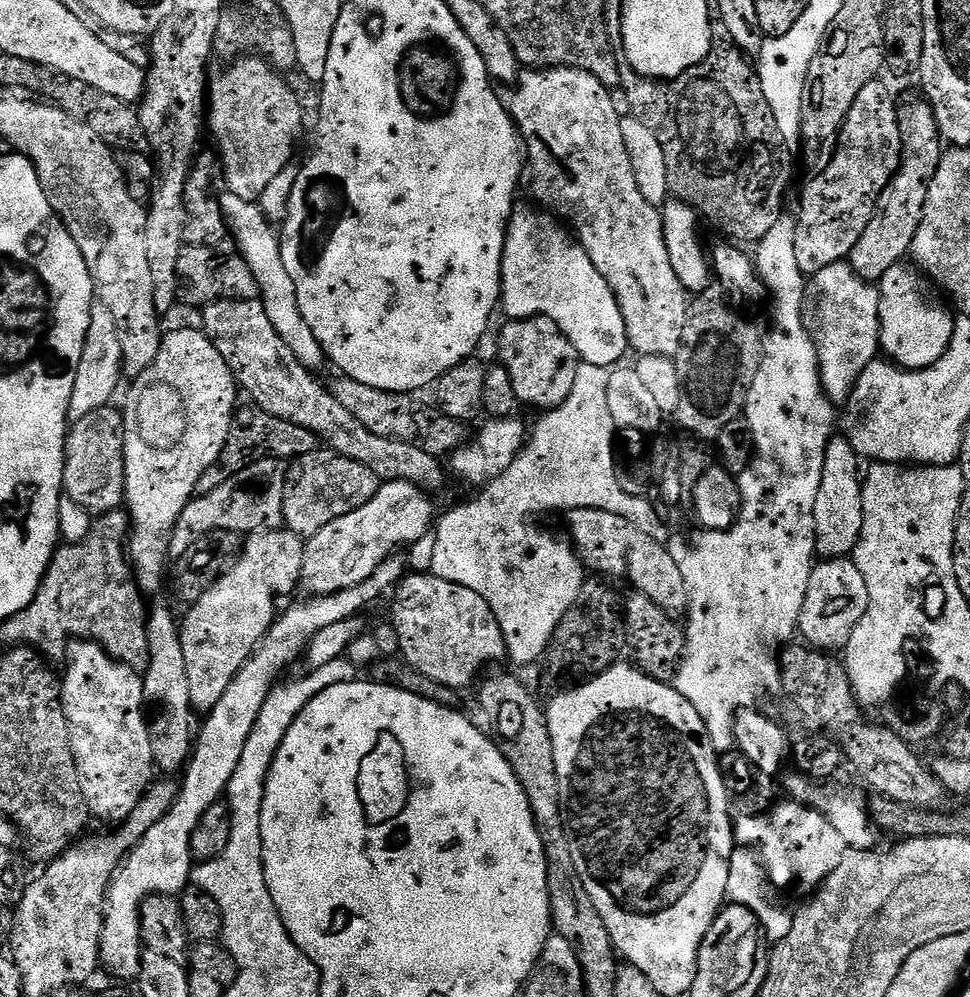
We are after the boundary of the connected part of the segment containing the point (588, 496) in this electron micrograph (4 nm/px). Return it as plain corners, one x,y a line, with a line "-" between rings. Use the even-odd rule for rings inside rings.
581,363
578,366
578,374
574,374
574,390
570,390
570,398
566,398
566,402
562,402
557,408
545,411
544,416
536,424
536,429
531,429
530,435
527,437
524,449
516,455
514,462
509,468
503,472
497,480
492,481
483,489
484,492
477,500
472,500
469,504
460,504
457,508
452,508
448,513
439,517
438,523
435,525
436,542
434,544
434,562
432,563
431,575
438,578
446,578
446,582
454,582
466,586
470,590
474,590
478,594
482,594
482,598
486,598
486,602
494,610
500,629
504,634
504,640
508,643
509,661
513,660
516,664
532,664
540,655
549,651
552,644
552,635
558,630
558,626
562,622
562,618
570,610
570,606
574,606
574,602
578,598
578,594
582,590
586,579
586,569
583,560
580,559
575,547
563,535
555,536
552,532
540,532
540,528
536,525
536,516
544,516
547,512
561,512
567,514
573,512
575,508
597,508
598,510
610,510
610,514
618,514
622,518
632,520
634,526
638,526
642,530
646,530
650,534
650,538
654,538
659,544
668,544
668,528
660,521
660,516
656,513
656,508
651,504
648,496
635,496
634,494
626,494
626,490
622,490
622,486
618,482
618,474
616,466
618,463
618,452
614,445
618,440
618,429
614,418
610,418
610,405
606,392
610,390
610,378
608,377
609,369
602,366
594,366
593,364

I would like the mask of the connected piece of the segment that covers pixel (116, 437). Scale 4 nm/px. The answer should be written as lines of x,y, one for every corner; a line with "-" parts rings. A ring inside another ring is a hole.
109,406
86,414
86,418
75,421
68,429
68,439
64,441
64,487
63,495
78,502
88,512
103,514
115,512
125,503
126,462
124,461
124,414
119,407

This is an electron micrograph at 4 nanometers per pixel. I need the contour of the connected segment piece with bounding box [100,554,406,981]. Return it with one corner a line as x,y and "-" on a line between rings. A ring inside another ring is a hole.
396,554
382,566
378,566
369,580
358,586
346,588
341,592
316,594
308,598
312,600
304,600
285,612
283,609
269,626
259,648
256,648
238,672
234,682
230,682
226,694
222,694
222,698
218,698
218,702
212,707
212,711
203,717
202,727
183,773
185,776
180,784
180,797
168,811
166,818
162,818
162,822
154,822
146,838
142,838
142,842
138,842
138,846
124,857
123,864
112,877
112,884
108,887
104,930
100,939
100,963
105,969
108,967
118,979
135,981
140,974
146,951
146,941
140,927
140,913
144,900
148,896
176,896
189,887
194,871
194,830
202,814
206,814
206,810
210,810
210,806
214,806
227,793
230,778
234,778
234,770
238,770
238,762
242,762
242,750
246,750
246,742
258,722
262,706
268,695
277,687
276,679
299,656
301,659
314,634
318,634
334,622
361,615
367,604
374,603
383,592
391,593
405,575
405,557

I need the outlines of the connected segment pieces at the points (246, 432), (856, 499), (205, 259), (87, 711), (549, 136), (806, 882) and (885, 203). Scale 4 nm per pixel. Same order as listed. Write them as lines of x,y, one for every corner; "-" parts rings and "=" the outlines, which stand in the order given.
255,406
247,407
241,407
235,413
228,441
218,462
214,462
214,466
210,466
210,470
206,470
202,478
198,478
196,491
199,495
210,494
210,490
218,490
222,482
238,474
249,462
257,458
273,456
275,459
291,462
296,457
305,456
321,447
322,442
310,430
306,430
306,426
294,426
294,422
286,422
286,418
278,418
=
846,438
828,441
822,482
814,502
814,526
816,527
816,556
825,560
851,557
862,534
862,463
856,447
=
188,244
178,254
178,296
188,304
207,306
216,300
254,300
259,297
258,278
246,266
246,258
232,246
194,246
=
80,638
69,647
66,653
66,661
68,660
68,673
62,676
62,699
64,702
64,713
68,719
70,726
70,742
72,743
72,753
76,759
78,766
78,774
82,782
82,794
88,803
88,811
93,817
96,816
100,820
116,820
122,822
134,810
134,806
138,806
138,802
146,794
146,790
154,782
152,772
157,771
156,760
152,757
152,733
150,731
149,721
144,721
144,704
146,705
146,697
144,695
144,682
141,673
137,669
132,668
128,664
121,664
113,656
108,655
107,649
101,644
97,644
87,638
=
565,66
521,71
511,92
506,107
522,141
523,191
528,191
541,209
555,214
569,225
580,227
580,245
588,251
590,262
594,262
598,274
606,278
610,290
616,295
626,322
631,351
640,356
675,357
682,346
682,330
686,330
690,296
684,291
682,282
678,282
674,266
670,266
661,209
648,202
642,196
642,190
638,190
638,178
634,178
634,166
622,138
622,117
618,110
614,110
614,102
610,102
610,89
594,78
594,74
575,66
=
782,802
775,816
734,824
727,899
746,906
760,917
761,929
769,941
786,938
798,901
823,884
840,865
845,851
842,834
830,826
822,813
800,802
=
919,99
913,104
899,105
900,165
886,190
882,190
870,223
866,230
862,230
862,238
858,238
850,257
856,275
869,282
879,282
890,266
901,263
911,253
914,234
918,234
918,222
922,222
922,210
926,210
926,194
940,165
940,127
931,104
927,99

